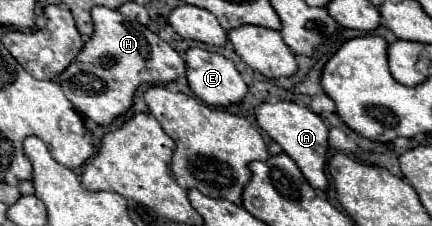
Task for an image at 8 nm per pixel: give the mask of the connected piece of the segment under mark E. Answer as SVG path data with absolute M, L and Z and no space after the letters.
M191 47L185 51L185 63L185 75L191 91L207 105L227 107L241 101L247 93L247 85L239 71L223 55L209 53L201 47Z

